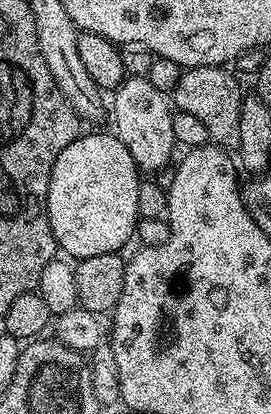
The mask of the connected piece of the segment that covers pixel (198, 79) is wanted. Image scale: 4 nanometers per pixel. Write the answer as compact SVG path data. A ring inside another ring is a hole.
M193 66L184 69L173 91L174 109L189 112L189 116L201 120L201 124L205 124L208 139L214 145L238 147L241 136L241 104L245 97L245 90L239 87L238 80L240 81L230 69L223 66Z

